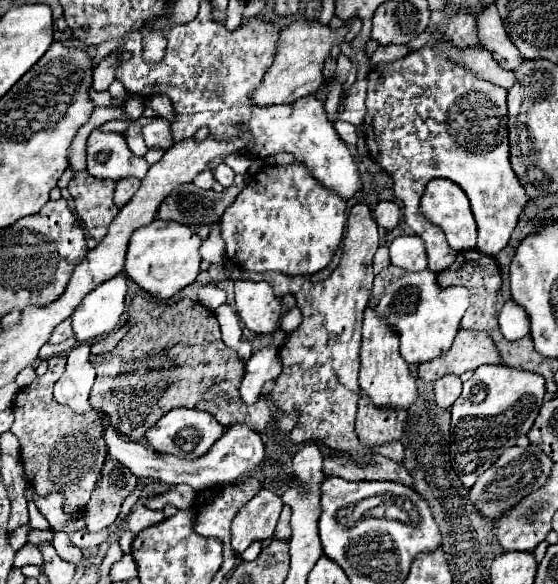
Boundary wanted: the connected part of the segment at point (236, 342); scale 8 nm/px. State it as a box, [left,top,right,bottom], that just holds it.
[216,304,254,360]

